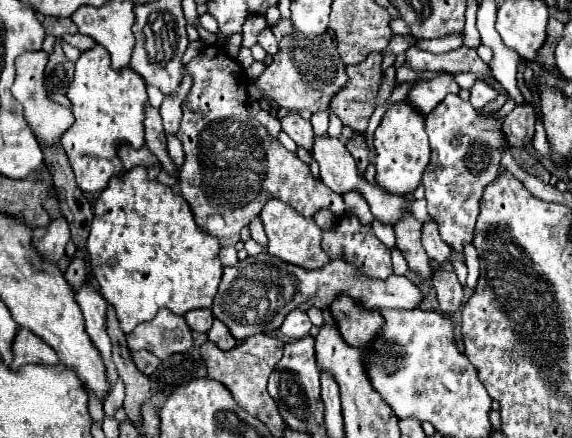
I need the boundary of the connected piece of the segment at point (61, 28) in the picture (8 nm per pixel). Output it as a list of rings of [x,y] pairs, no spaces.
[[[46,18],[44,28],[46,28],[46,34],[52,34],[56,38],[60,38],[64,34],[76,34],[78,32],[76,24],[72,24],[70,18]]]

